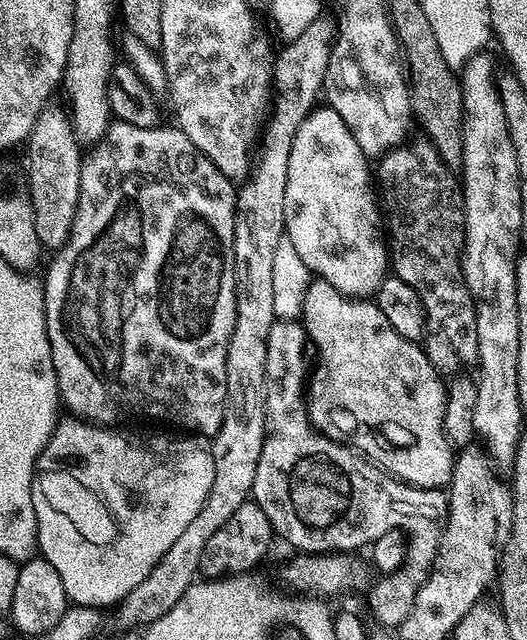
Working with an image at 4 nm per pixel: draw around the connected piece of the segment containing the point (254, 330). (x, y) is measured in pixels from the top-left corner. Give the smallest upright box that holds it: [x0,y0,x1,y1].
[123,16,333,624]

